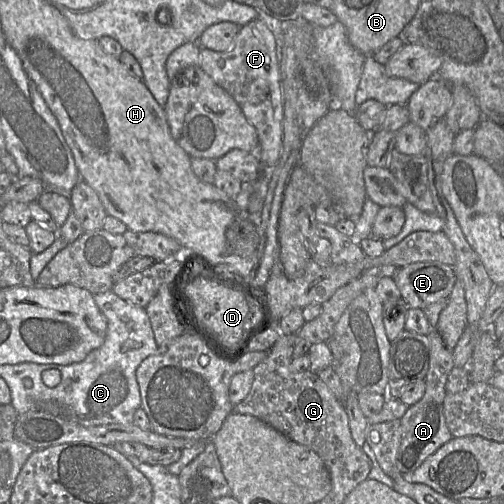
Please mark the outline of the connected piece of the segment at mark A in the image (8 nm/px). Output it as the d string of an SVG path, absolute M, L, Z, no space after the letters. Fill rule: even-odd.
M434 328L429 334L430 356L429 369L424 378L425 394L417 403L410 406L400 418L400 444L397 453L397 467L401 474L416 470L430 455L442 445L450 441L453 436L449 431L443 412L443 402L446 395L446 382L449 373L455 367L452 350L449 350Z

